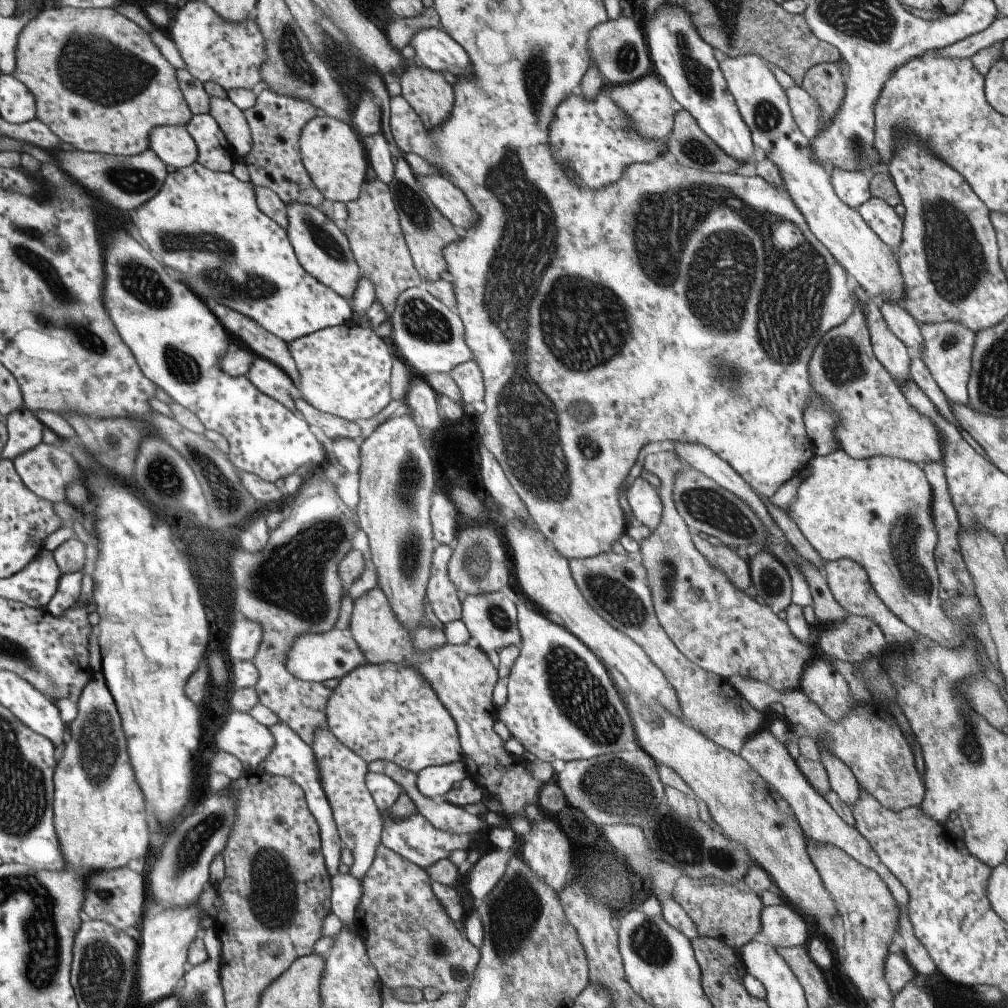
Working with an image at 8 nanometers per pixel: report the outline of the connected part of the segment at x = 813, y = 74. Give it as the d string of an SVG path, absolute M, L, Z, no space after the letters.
M834 62L819 63L807 69L801 88L819 103L822 110L820 128L833 116L844 95L844 78Z

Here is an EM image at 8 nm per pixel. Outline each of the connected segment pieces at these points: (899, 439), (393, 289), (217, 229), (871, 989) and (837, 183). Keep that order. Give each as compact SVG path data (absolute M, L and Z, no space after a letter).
M852 296L854 305L852 313L843 324L828 330L814 346L812 355L808 360L807 372L812 390L822 399L825 407L836 413L836 443L848 457L866 459L883 455L884 457L897 457L909 462L914 462L918 467L929 461L939 461L942 455L940 435L934 424L911 408L905 397L898 389L898 384L892 376L881 366L875 358L870 345L868 330L864 321L861 307Z
M371 177L363 186L360 196L348 202L348 211L348 219L341 226L349 237L361 276L371 279L375 288L374 299L381 302L386 316L389 316L395 308L397 297L408 288L421 286L422 281L404 241L388 186Z
M199 160L195 165L191 165L187 169L178 169L168 174L163 188L157 196L145 203L142 207L132 210L129 213L129 221L133 223L140 233L144 244L152 251L154 255L168 267L175 268L182 272L187 277L187 284L201 297L205 302L213 304L227 305L232 309L238 310L253 320L256 320L265 330L280 336L288 343L303 338L304 336L313 334L314 332L323 330L327 327L334 327L351 323L351 304L337 291L331 290L325 283L322 283L318 278L309 274L308 270L301 264L300 259L296 255L296 250L290 241L288 230L277 224L269 215L266 215L261 210L258 202L258 188L256 184L251 182L243 182L233 173L224 173L221 171L211 170L209 167L203 166Z
M809 837L804 838L804 843L810 861L842 918L844 937L840 961L844 974L853 982L865 1002L869 1003L875 998L891 1002L893 994L884 979L883 963L888 953L887 944L896 938L899 908L892 894L876 872L857 863L835 845L818 845Z
M833 169L830 174L834 194L853 210L870 197L868 179L859 171Z

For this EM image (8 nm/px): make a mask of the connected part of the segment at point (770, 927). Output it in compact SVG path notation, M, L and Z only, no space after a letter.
M785 901L763 906L760 930L775 948L801 947L807 942L807 928L802 915Z

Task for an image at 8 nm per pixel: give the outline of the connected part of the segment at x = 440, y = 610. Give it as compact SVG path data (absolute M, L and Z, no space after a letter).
M438 543L432 552L430 573L426 584L426 601L431 612L443 625L460 620L460 600L454 584L448 579L446 566L452 549Z

